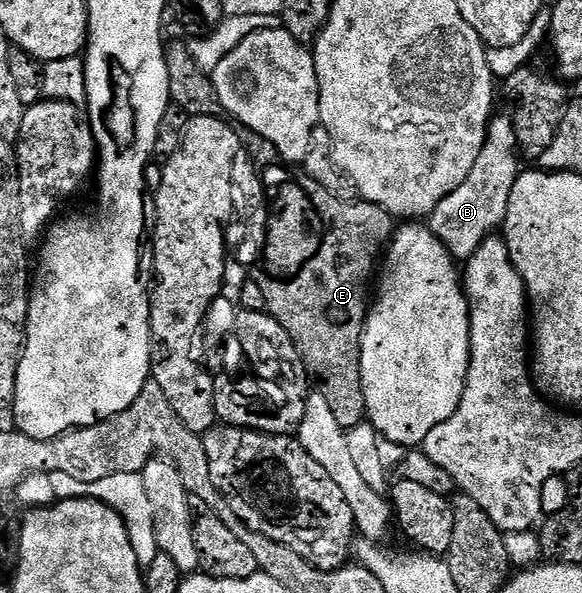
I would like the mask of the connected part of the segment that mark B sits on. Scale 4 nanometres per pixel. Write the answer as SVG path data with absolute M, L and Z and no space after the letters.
M496 113L487 126L487 139L481 148L481 156L477 156L469 176L465 176L465 184L461 184L461 188L453 188L453 192L449 192L449 196L445 196L445 200L441 200L429 216L432 232L455 259L472 258L483 241L502 227L513 184L521 173L519 162L520 147L512 115Z

